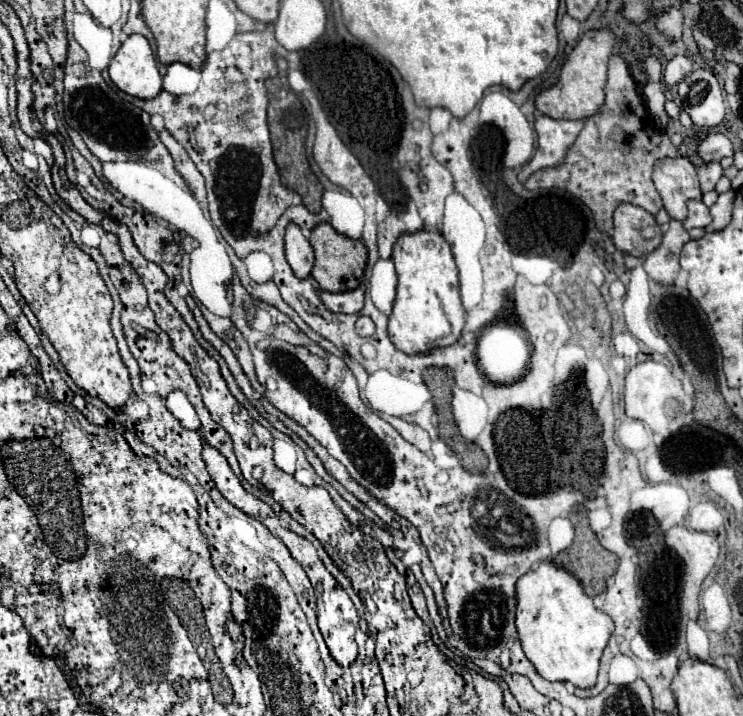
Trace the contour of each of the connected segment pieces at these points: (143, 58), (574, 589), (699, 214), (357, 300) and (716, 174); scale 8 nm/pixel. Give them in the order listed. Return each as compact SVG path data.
M140 34L128 36L108 66L112 82L126 94L152 100L162 92L162 76L158 72L152 48Z
M542 562L516 582L516 626L524 654L548 682L572 682L578 688L596 686L602 652L614 632L608 614L594 608L580 582L552 562Z
M696 200L688 202L688 218L684 220L684 228L686 228L686 230L692 230L692 228L696 228L696 226L704 228L704 226L708 226L710 222L712 222L712 216L710 216L708 208L704 206L704 202L696 202Z
M356 288L350 292L322 292L320 294L324 306L332 312L342 312L342 314L360 314L364 308L364 290Z
M710 162L710 164L704 164L698 168L698 180L700 180L702 192L714 190L714 186L720 178L722 178L722 166L718 162Z

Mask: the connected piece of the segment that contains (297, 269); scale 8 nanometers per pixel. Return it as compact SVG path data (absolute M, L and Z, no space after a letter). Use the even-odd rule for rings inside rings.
M290 224L286 230L286 260L300 280L306 280L314 266L314 252L298 226Z

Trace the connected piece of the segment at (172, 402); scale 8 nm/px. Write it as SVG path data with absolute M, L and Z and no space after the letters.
M174 390L168 394L166 398L166 408L176 416L176 420L180 420L180 424L188 430L196 430L200 428L200 420L198 414L194 412L190 400L184 396L182 390Z

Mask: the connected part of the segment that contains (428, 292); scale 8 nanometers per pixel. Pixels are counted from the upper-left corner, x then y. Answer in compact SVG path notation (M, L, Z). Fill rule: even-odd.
M420 230L416 234L400 236L394 246L392 260L398 276L398 294L388 318L392 344L400 352L416 356L458 342L464 328L464 308L458 290L458 268L442 234Z

